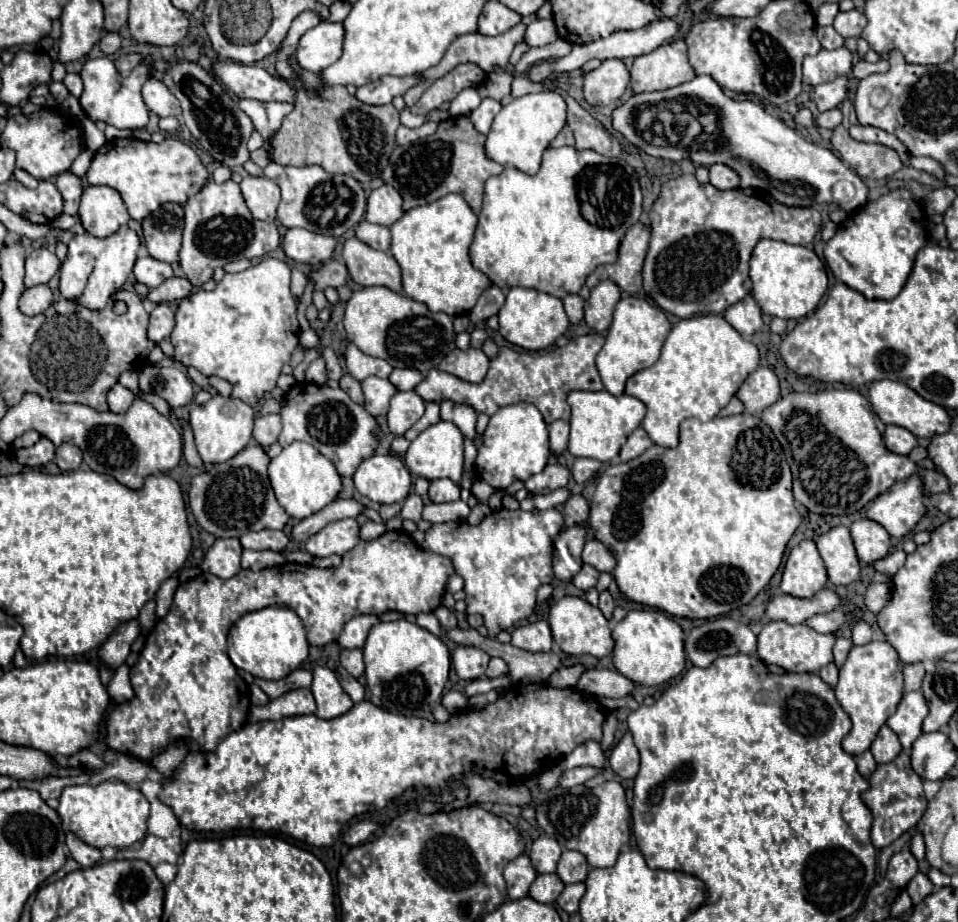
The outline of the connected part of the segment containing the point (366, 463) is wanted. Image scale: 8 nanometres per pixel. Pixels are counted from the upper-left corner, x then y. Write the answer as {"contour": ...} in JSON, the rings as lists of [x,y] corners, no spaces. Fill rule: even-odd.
{"contour":[[[393,454],[363,460],[353,476],[359,494],[371,498],[377,504],[403,502],[411,490],[411,474],[405,462]]]}

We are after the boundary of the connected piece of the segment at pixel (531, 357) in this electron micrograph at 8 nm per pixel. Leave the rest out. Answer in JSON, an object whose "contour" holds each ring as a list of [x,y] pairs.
{"contour":[[[593,332],[593,334],[569,340],[569,344],[563,348],[553,348],[547,352],[515,352],[507,346],[501,346],[497,358],[491,360],[489,372],[483,378],[483,382],[471,384],[435,368],[425,376],[425,380],[415,388],[415,392],[425,402],[455,400],[471,406],[477,414],[487,414],[487,416],[493,416],[499,408],[507,404],[529,402],[537,406],[537,410],[543,414],[543,420],[547,424],[559,418],[569,420],[569,404],[567,404],[569,392],[603,390],[603,382],[595,368],[595,356],[603,344],[605,344],[605,338]]]}

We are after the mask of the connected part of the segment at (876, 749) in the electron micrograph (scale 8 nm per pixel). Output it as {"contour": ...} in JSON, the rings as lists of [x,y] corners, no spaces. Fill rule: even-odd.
{"contour":[[[883,726],[875,738],[875,742],[871,744],[871,752],[877,760],[877,764],[885,764],[891,762],[899,752],[901,752],[901,744],[897,740],[897,734],[893,734],[893,730],[889,730],[889,726]]]}

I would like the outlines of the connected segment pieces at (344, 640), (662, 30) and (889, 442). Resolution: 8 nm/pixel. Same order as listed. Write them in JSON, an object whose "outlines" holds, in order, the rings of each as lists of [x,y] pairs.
{"outlines":[[[[361,614],[361,616],[351,618],[351,620],[343,626],[343,632],[341,632],[339,638],[337,638],[339,648],[345,648],[345,650],[363,648],[369,630],[371,630],[371,626],[375,626],[375,624],[379,624],[379,618],[377,618],[377,616],[371,616],[371,614]]],[[[665,18],[665,20],[655,20],[639,30],[629,30],[629,32],[613,32],[609,38],[603,38],[603,40],[597,40],[597,42],[591,42],[591,44],[575,44],[571,54],[565,56],[565,58],[559,58],[559,60],[551,60],[551,62],[543,62],[543,64],[537,64],[531,68],[529,72],[529,78],[533,82],[543,82],[545,78],[549,78],[553,72],[573,72],[573,70],[579,70],[585,62],[593,60],[593,58],[599,58],[599,60],[607,60],[607,58],[635,58],[635,56],[643,56],[643,54],[649,54],[653,52],[655,48],[663,46],[665,42],[673,40],[673,36],[677,34],[679,30],[679,24],[671,18]]],[[[891,424],[885,430],[885,446],[893,450],[893,454],[909,454],[917,446],[917,438],[909,430]]]]}

